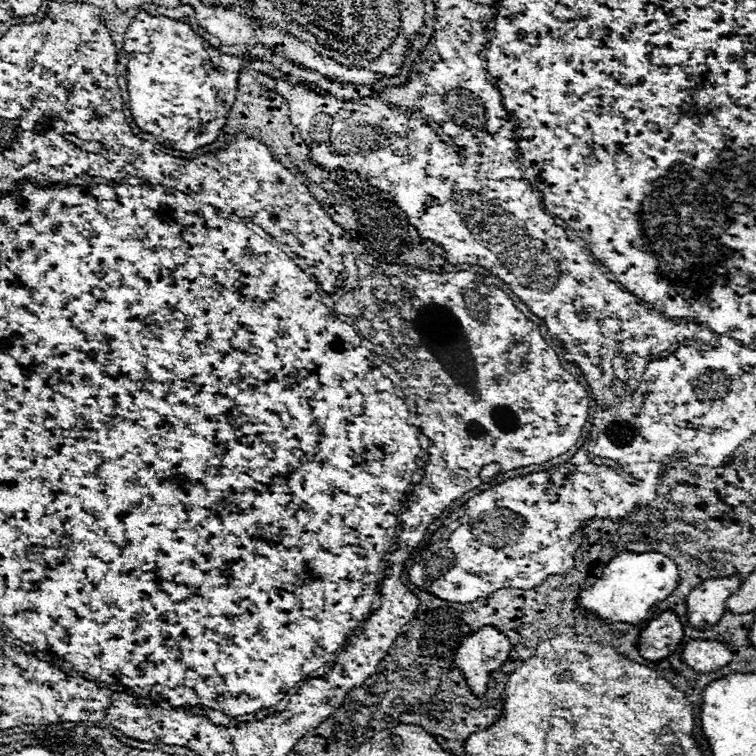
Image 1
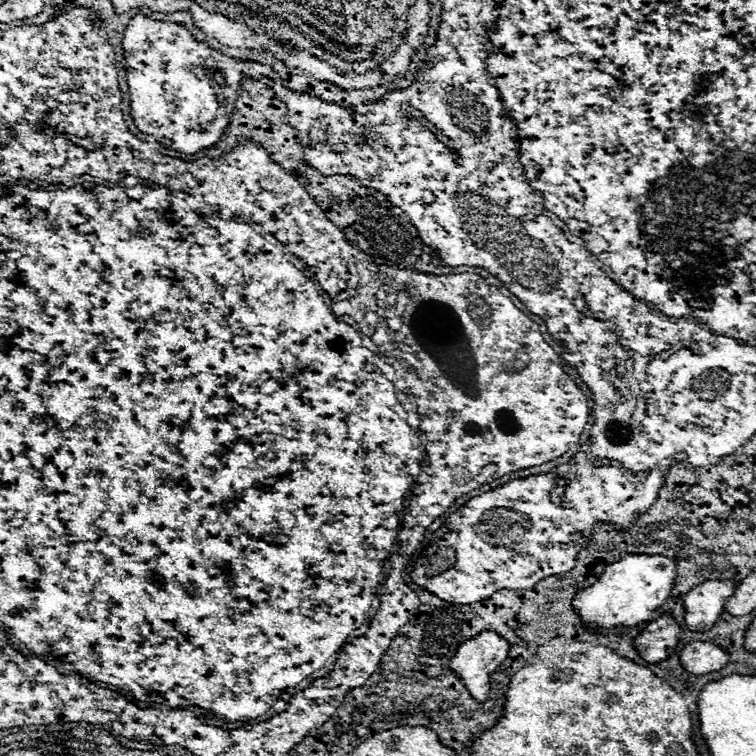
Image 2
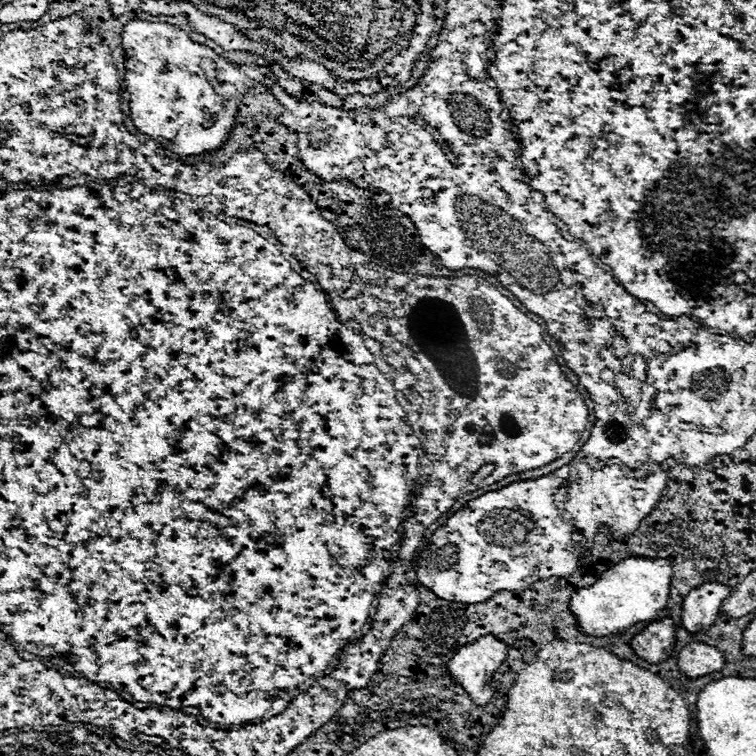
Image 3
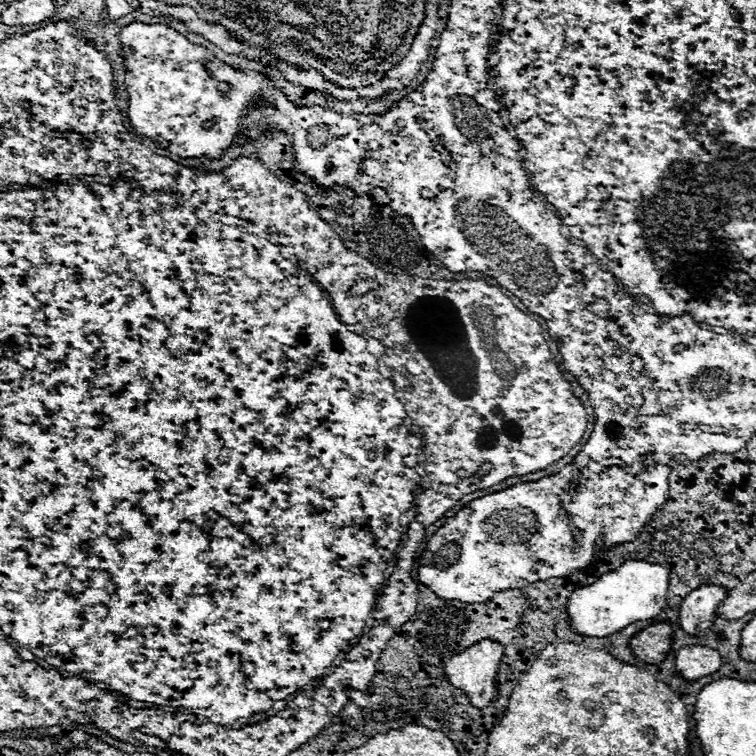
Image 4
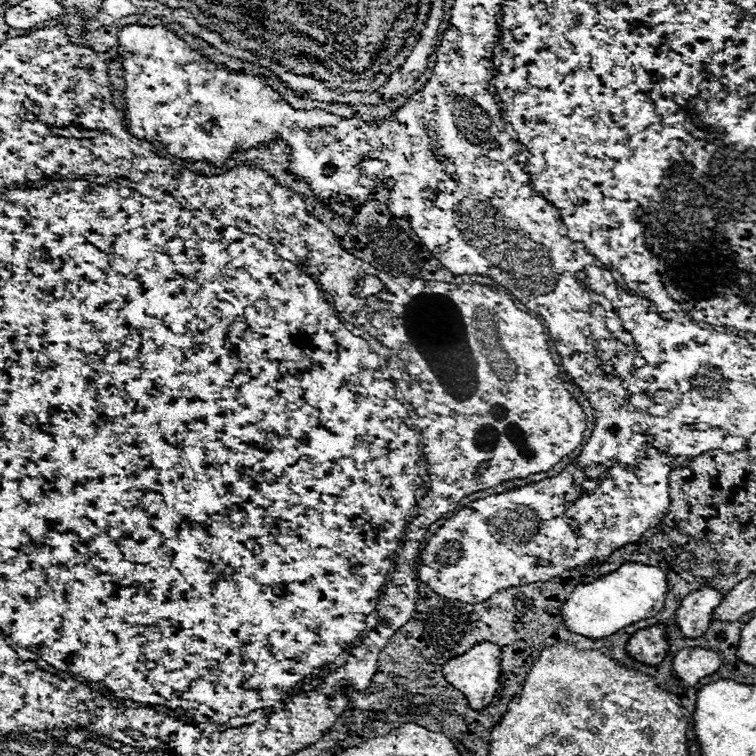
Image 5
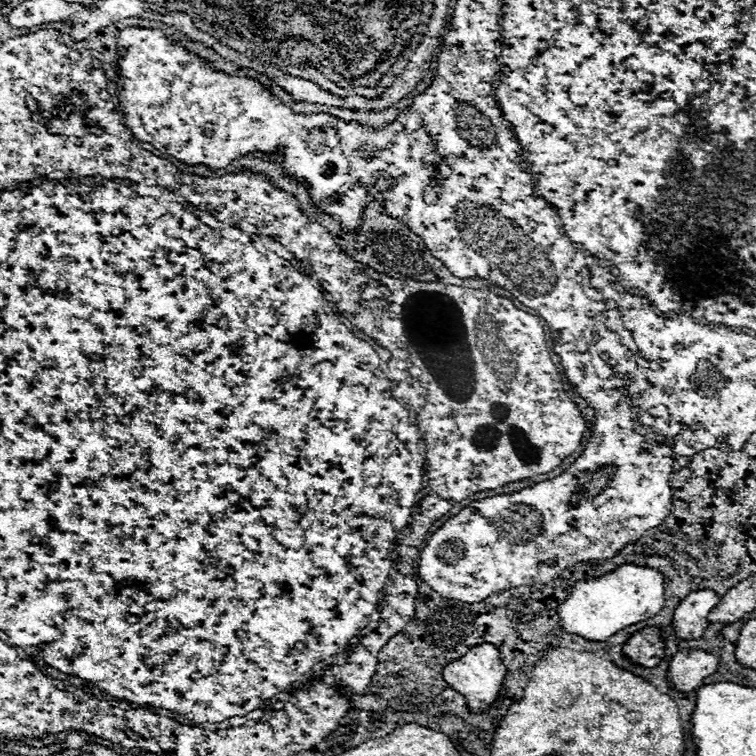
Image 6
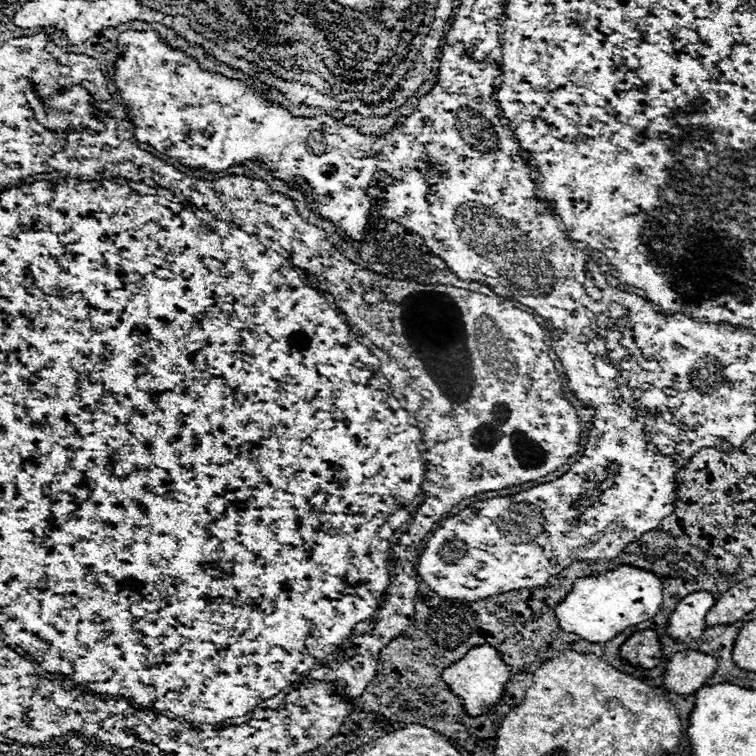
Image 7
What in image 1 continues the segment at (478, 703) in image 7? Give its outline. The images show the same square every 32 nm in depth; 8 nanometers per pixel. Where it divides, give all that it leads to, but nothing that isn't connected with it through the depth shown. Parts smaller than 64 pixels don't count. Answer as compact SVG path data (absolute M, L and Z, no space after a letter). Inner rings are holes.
M484 626L462 638L454 664L464 672L472 692L482 696L492 670L508 660L512 644L496 626Z

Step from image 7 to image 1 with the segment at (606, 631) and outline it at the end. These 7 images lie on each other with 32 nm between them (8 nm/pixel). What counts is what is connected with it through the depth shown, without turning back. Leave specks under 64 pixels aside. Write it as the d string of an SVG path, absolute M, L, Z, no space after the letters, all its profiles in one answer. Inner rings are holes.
M622 552L608 562L602 578L592 588L580 592L578 604L586 610L596 612L608 622L636 624L652 618L652 606L670 596L676 586L678 566L672 558L660 552Z

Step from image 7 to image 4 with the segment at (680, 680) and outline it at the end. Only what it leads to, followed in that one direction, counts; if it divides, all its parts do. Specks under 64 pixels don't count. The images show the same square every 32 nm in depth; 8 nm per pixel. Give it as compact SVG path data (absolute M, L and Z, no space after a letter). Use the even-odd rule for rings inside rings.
M686 646L678 650L676 654L676 670L686 678L686 680L698 680L702 676L708 676L712 672L718 672L722 668L722 656L718 650L708 648L708 646Z

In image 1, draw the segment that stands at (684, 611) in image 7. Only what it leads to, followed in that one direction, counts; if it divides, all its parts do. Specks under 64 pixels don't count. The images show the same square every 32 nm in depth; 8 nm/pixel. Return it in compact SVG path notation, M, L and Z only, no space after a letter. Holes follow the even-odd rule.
M730 574L726 578L710 578L696 586L688 598L688 620L694 628L712 628L720 622L726 612L726 600L742 584L740 574Z

